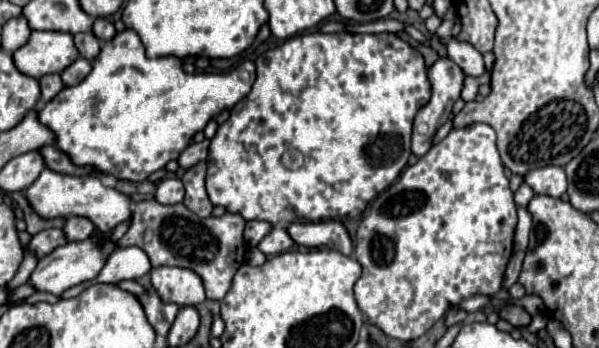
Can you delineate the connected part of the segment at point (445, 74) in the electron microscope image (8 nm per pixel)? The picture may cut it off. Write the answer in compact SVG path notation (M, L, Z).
M440 58L428 70L428 82L432 86L432 96L414 118L412 154L416 156L424 156L430 150L436 130L448 120L446 114L452 112L454 102L460 98L464 72L450 58Z

